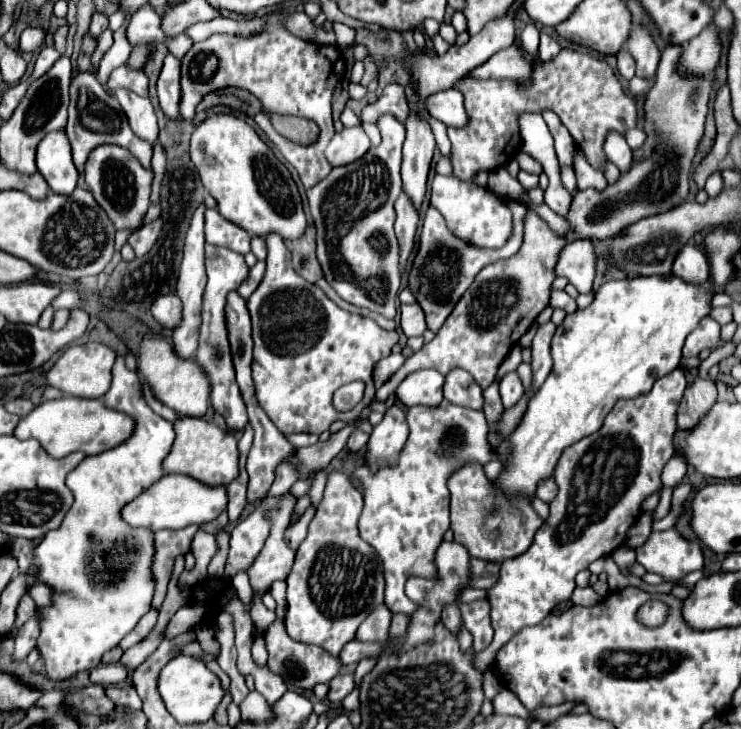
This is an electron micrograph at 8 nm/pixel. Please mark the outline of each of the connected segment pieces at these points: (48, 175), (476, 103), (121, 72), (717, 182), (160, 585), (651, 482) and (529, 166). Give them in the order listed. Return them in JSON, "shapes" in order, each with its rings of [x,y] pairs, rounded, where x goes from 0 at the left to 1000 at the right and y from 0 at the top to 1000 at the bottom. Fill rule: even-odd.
{"shapes":[[[[73,180],[51,196],[49,226],[73,265],[94,267],[103,259],[105,235],[97,224],[94,196],[86,180]]],[[[758,67],[745,84],[731,84],[729,78],[721,81],[713,117],[696,114],[691,108],[650,111],[626,106],[613,119],[626,128],[629,150],[634,158],[626,174],[605,174],[605,188],[610,193],[613,240],[623,248],[637,248],[637,240],[648,232],[667,235],[669,229],[683,226],[688,218],[694,218],[704,196],[699,174],[699,160],[704,155],[748,152],[756,158],[758,169],[775,188],[777,202],[807,235],[815,235],[815,226],[821,224],[821,215],[815,213],[818,185],[823,180],[842,185],[861,169],[858,136],[839,122],[826,92],[818,84],[802,81],[785,70]]],[[[173,89],[159,92],[151,103],[148,103],[148,122],[157,125],[157,119],[167,119],[181,125],[189,133],[200,133],[200,106],[197,100],[189,95],[178,95]]],[[[966,235],[964,240],[955,243],[950,259],[953,259],[953,265],[955,265],[958,270],[964,270],[964,267],[969,267],[969,265],[974,262],[974,257],[977,257],[977,251],[974,251],[974,235]]],[[[254,720],[248,726],[219,726],[208,734],[211,739],[211,764],[208,764],[208,797],[211,797],[211,813],[208,813],[208,824],[205,833],[216,835],[221,819],[224,819],[224,805],[232,789],[232,778],[235,778],[235,767],[243,759],[254,759],[256,753],[256,742],[262,737],[262,731],[267,728],[267,720]]],[[[910,506],[904,514],[888,520],[883,531],[856,547],[837,547],[829,556],[829,564],[818,572],[818,580],[812,583],[812,591],[804,591],[802,597],[794,597],[791,602],[764,613],[753,630],[753,641],[748,643],[748,657],[756,668],[750,684],[742,690],[742,706],[734,715],[734,720],[726,726],[721,745],[715,753],[694,767],[686,767],[675,778],[672,800],[659,808],[659,827],[661,827],[661,844],[664,844],[664,860],[667,860],[667,879],[659,890],[642,898],[642,915],[648,920],[659,920],[667,915],[669,896],[704,863],[713,857],[729,855],[742,838],[758,827],[767,824],[777,800],[775,791],[780,783],[794,781],[794,775],[810,764],[823,761],[831,750],[837,750],[845,742],[845,728],[866,704],[866,690],[885,674],[893,671],[891,649],[899,638],[899,632],[910,621],[907,599],[912,594],[912,564],[920,550],[926,534],[926,517],[918,506]]],[[[702,207],[702,210],[696,213],[696,221],[702,224],[702,232],[707,232],[707,235],[715,235],[715,237],[723,237],[723,240],[731,237],[729,221],[723,221],[721,215],[715,215],[715,213],[707,210],[707,207]]]]}

